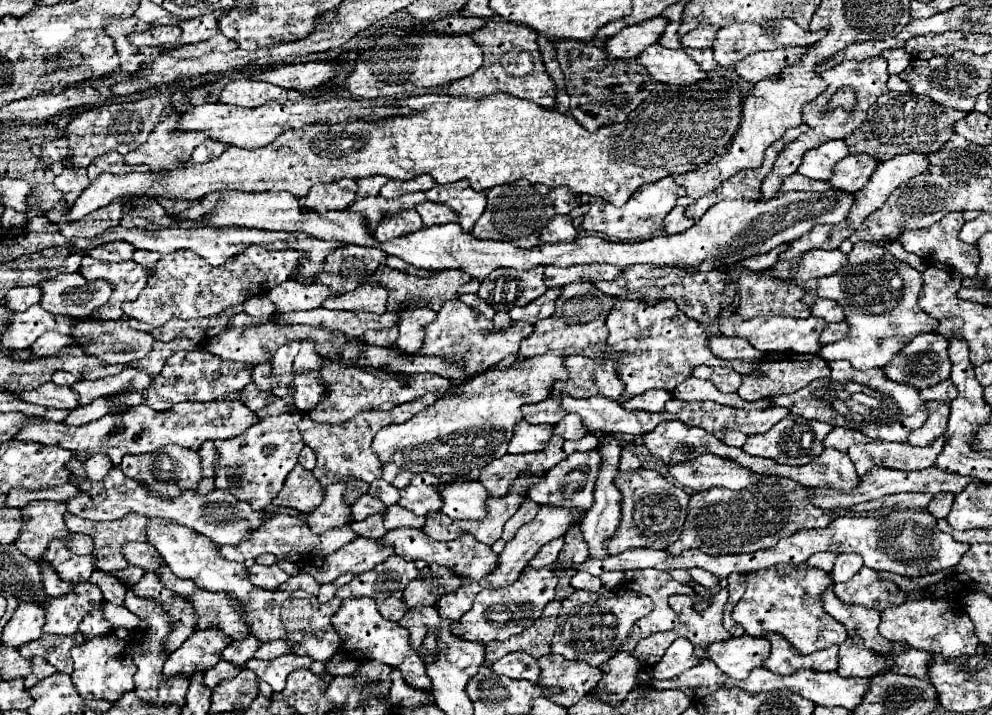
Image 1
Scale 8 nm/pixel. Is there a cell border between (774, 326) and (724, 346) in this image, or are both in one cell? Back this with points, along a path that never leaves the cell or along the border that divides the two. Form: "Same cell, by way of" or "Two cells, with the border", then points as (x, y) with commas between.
Two cells, with the border (721, 334), (724, 337), (744, 338), (758, 351), (762, 351), (765, 354)

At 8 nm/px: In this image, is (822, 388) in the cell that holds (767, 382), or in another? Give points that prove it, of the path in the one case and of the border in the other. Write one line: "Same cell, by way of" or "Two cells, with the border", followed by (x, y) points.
Two cells, with the border (773, 396), (795, 393), (816, 379), (829, 377), (831, 375), (829, 362)

